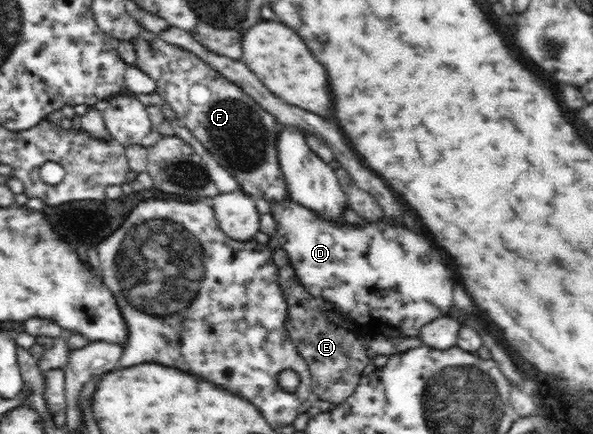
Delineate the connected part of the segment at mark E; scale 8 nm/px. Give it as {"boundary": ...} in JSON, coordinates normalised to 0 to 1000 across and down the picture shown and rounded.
{"boundary":[[[464,544],[454,546],[450,567],[460,581],[460,604],[470,631],[470,659],[481,698],[484,698],[484,740],[481,756],[491,788],[501,797],[501,811],[518,834],[524,857],[526,908],[535,922],[551,924],[558,931],[580,929],[599,896],[607,887],[612,850],[626,827],[619,820],[617,802],[607,790],[607,767],[592,758],[572,753],[572,747],[555,742],[551,728],[540,714],[545,687],[528,684],[508,657],[494,613],[487,606],[487,590],[476,574]]]}

